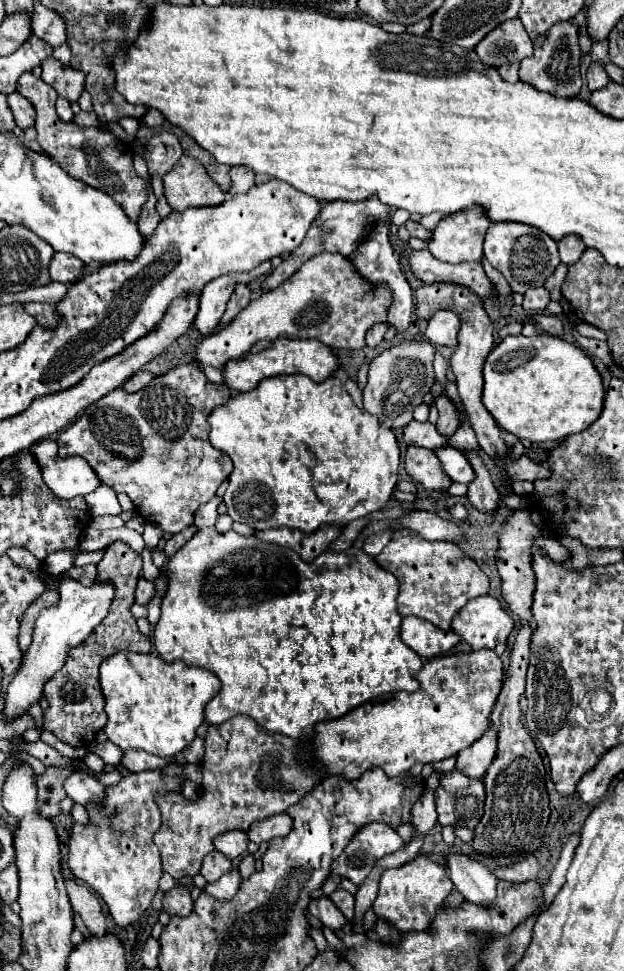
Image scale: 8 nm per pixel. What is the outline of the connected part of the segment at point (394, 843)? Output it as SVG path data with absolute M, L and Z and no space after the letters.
M383 822L365 824L333 864L333 872L341 878L349 878L353 884L361 884L371 872L375 860L401 850L405 842L401 836Z

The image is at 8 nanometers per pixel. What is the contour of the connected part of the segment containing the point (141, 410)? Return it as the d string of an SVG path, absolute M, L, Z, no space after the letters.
M177 366L163 376L155 376L147 388L135 394L127 394L117 388L85 408L83 414L59 434L59 456L67 458L77 454L85 458L105 486L113 488L115 492L125 492L131 498L145 522L157 524L169 534L177 534L193 526L195 510L215 496L221 482L233 470L231 458L225 452L213 448L207 438L207 416L217 406L227 404L229 398L231 390L227 386L209 382L207 376L195 366Z

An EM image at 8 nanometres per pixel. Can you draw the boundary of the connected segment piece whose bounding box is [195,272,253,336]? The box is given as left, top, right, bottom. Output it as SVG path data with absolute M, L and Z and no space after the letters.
M229 272L223 276L217 276L203 288L201 298L199 298L199 312L195 318L195 328L201 332L201 336L209 336L217 330L219 320L225 312L225 306L235 290L235 284L241 282L251 282L251 274L239 274L239 272Z

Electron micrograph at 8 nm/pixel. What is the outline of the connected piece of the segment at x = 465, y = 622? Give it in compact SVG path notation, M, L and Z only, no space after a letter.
M489 594L467 602L451 624L451 630L469 642L473 650L489 648L497 652L497 656L505 652L513 628L513 618L503 610L501 602Z

